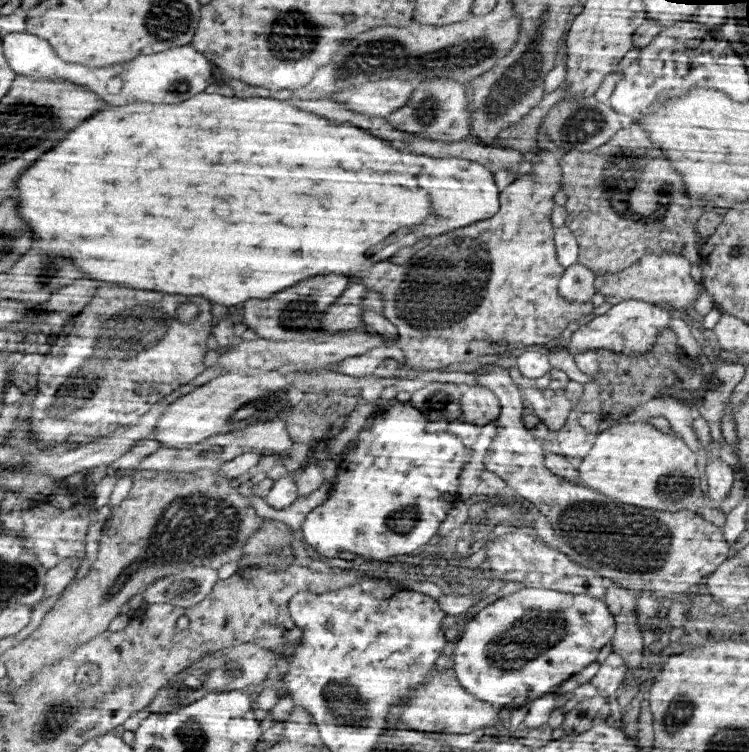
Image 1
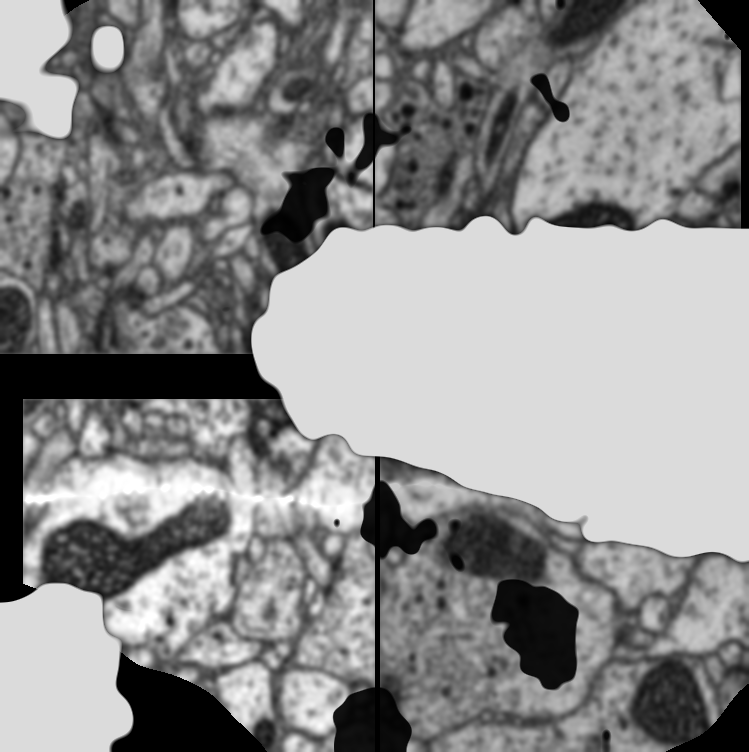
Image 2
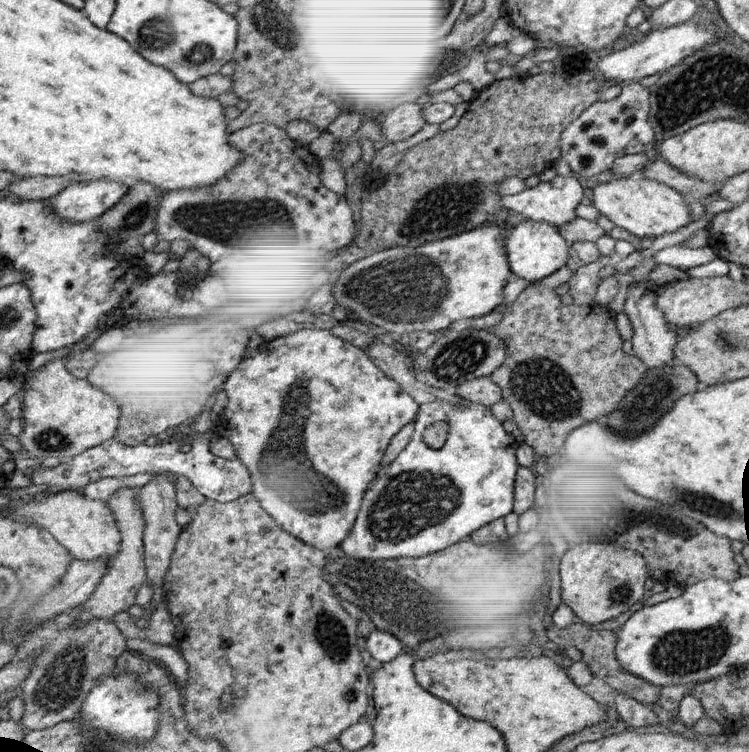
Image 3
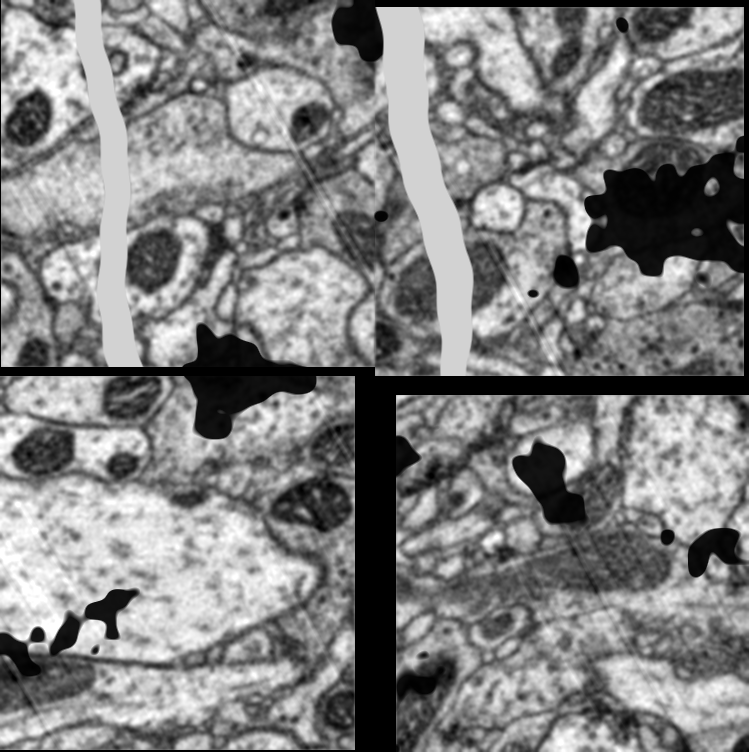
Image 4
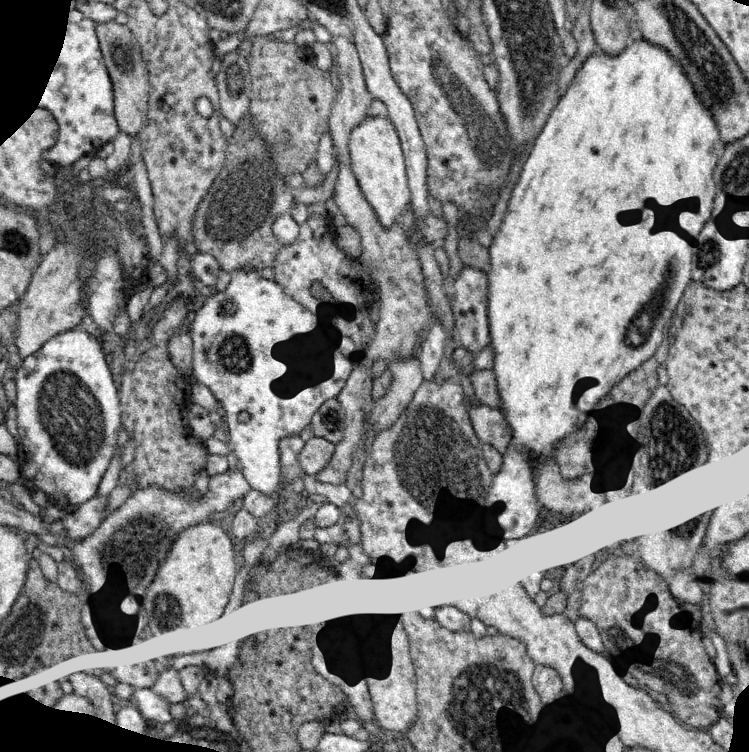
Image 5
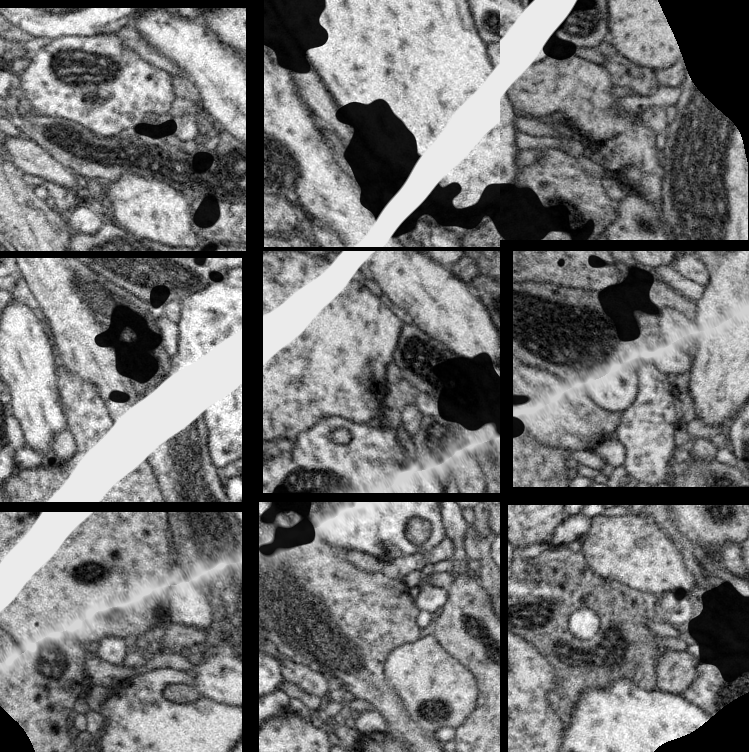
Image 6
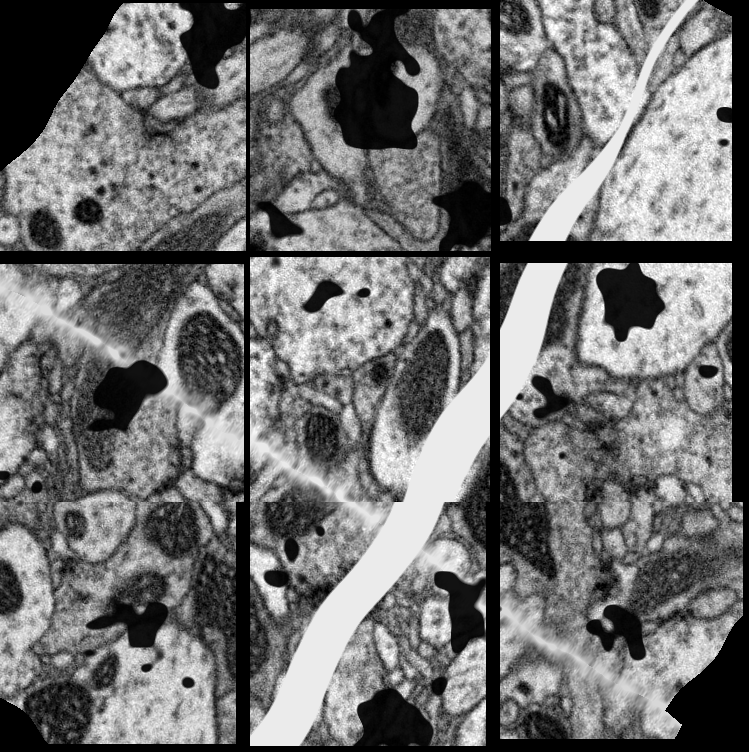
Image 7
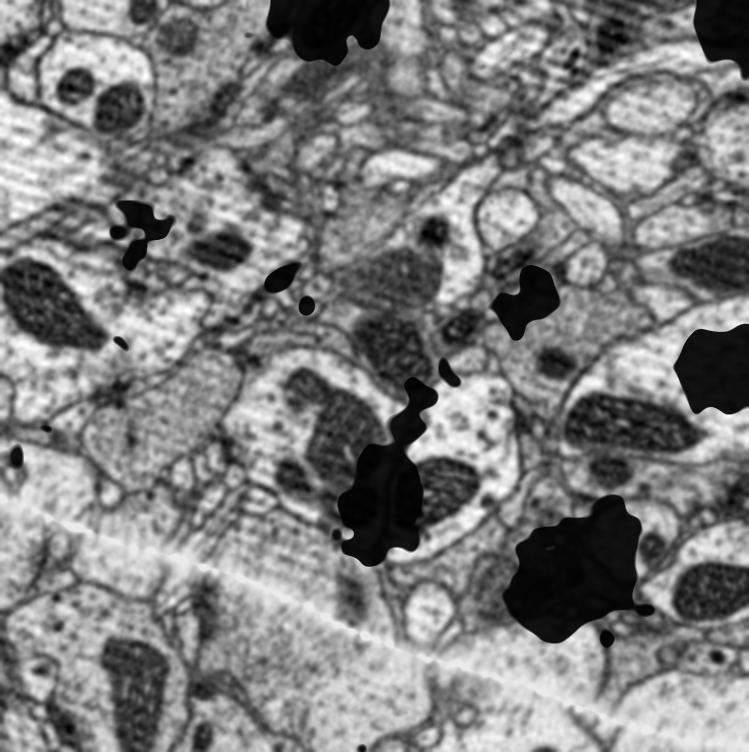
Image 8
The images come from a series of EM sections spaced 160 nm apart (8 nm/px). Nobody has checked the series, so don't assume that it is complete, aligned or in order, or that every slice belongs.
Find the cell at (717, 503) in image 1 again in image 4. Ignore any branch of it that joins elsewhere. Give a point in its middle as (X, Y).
(370, 161)

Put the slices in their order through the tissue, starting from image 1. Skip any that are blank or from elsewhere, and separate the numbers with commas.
1, 5, 4, 6, 7, 3, 8, 2

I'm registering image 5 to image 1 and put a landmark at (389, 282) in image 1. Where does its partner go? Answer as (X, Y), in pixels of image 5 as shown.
(455, 407)

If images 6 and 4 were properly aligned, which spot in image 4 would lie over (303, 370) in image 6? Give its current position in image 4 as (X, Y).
(701, 467)

